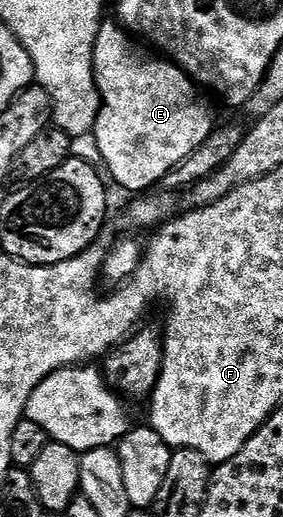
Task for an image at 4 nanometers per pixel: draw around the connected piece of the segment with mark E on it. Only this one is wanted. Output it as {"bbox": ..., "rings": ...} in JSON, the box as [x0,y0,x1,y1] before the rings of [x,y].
{"bbox":[93,19,213,193],"rings":[[[107,19],[99,26],[93,51],[97,97],[103,100],[99,105],[99,114],[93,117],[97,147],[100,148],[102,164],[107,165],[112,179],[131,193],[139,193],[150,185],[158,186],[163,176],[177,167],[185,155],[197,151],[197,147],[209,139],[213,128],[212,122],[207,122],[207,105],[199,101],[200,90],[195,82],[174,61],[158,56],[147,57],[142,47],[118,20]]]}

